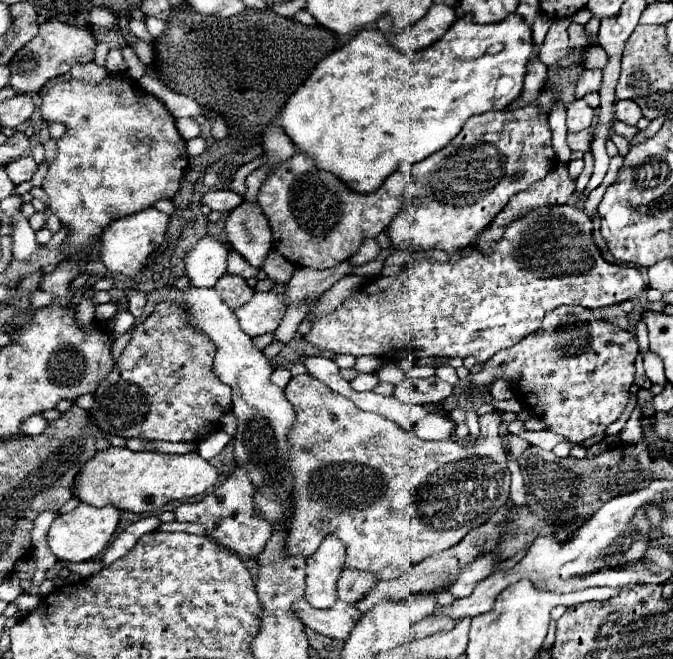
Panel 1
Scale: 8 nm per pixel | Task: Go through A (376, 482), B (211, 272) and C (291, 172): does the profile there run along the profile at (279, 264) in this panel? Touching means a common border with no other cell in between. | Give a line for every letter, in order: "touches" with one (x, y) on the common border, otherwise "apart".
A: apart
B: apart
C: touches (284, 257)

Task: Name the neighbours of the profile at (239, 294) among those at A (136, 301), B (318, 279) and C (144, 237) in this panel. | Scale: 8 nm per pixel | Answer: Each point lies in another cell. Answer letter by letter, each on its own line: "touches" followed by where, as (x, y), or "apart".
A: apart
B: apart
C: apart

